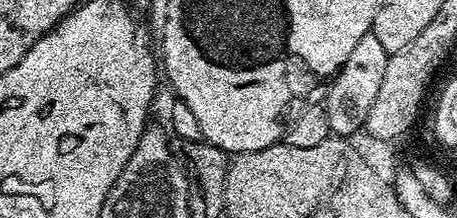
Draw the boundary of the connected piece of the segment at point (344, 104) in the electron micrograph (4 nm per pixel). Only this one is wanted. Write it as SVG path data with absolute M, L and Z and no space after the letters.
M372 31L363 34L363 38L359 38L355 45L355 50L351 50L347 62L343 62L336 76L328 81L323 92L323 103L332 135L353 138L357 131L360 133L364 129L367 114L371 114L371 105L379 95L379 85L382 84L383 74L387 70L389 54L387 50L383 50L379 38L375 38Z

